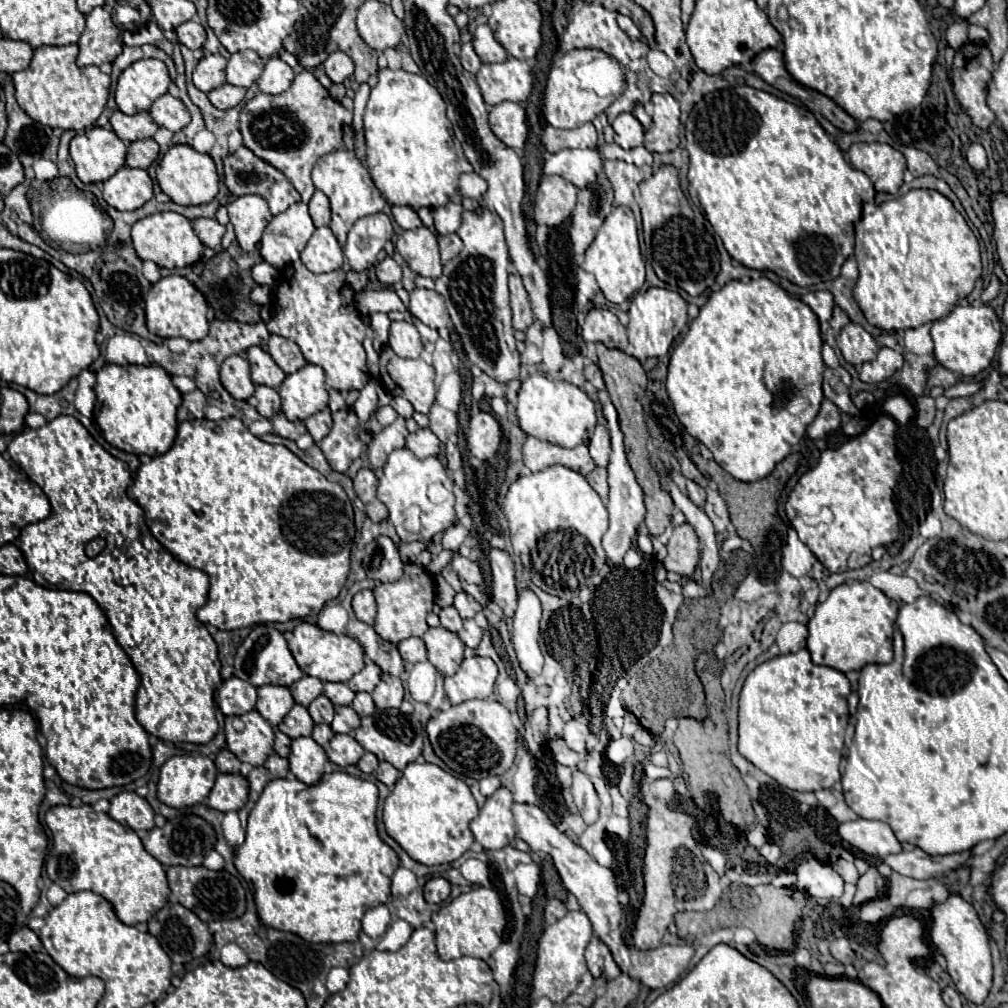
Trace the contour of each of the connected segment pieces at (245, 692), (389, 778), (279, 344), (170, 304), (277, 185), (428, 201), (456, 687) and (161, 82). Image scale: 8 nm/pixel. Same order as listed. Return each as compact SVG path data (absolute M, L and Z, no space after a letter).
M231 677L221 685L217 705L223 711L223 715L243 715L255 709L255 701L257 701L255 687L243 679Z
M379 763L377 771L375 771L375 777L377 777L381 783L385 783L389 789L393 789L395 781L399 779L399 775L401 775L401 771L397 771L391 763Z
M271 335L269 345L267 345L267 351L273 357L273 361L283 369L285 375L295 373L303 365L307 365L307 361L301 355L299 347L291 339L285 339L285 337L279 337L279 335Z
M169 275L159 279L149 295L145 305L145 319L149 333L157 337L183 337L187 341L201 341L207 335L207 301L205 297L181 275Z
M241 145L235 153L229 153L227 157L223 157L223 181L229 189L229 193L233 193L235 197L243 197L243 195L263 197L273 215L279 215L289 205L301 201L301 197L295 191L295 187L291 185L291 181L279 169L275 169L273 165L267 165L267 161L263 161L261 157L255 157L255 153L251 153L251 149L247 149L245 145Z
M379 69L379 81L371 89L371 97L365 107L365 145L367 157L365 165L379 191L385 193L387 201L393 205L407 205L411 209L419 207L439 207L449 203L455 195L457 179L461 173L471 173L473 167L463 155L459 141L453 137L451 121L445 115L445 101L439 91L427 83L425 77L407 73L403 69Z
M465 657L457 673L445 677L445 693L451 705L469 699L487 699L493 695L497 665L489 657Z
M159 59L135 61L117 81L115 101L119 111L127 115L149 111L151 103L167 93L169 83L171 79L167 75L167 67Z

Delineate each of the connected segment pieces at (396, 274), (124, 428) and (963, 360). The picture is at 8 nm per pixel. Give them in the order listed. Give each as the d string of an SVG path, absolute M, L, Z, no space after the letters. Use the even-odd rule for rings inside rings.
M391 257L383 259L381 263L377 263L375 273L377 273L377 279L383 285L395 285L397 281L401 281L401 267Z
M105 365L95 383L95 421L109 445L133 455L163 455L171 449L177 433L177 407L181 393L173 387L169 373L159 365Z
M957 305L947 317L933 323L931 337L935 343L935 357L945 369L963 377L973 377L991 365L1003 331L1001 321L991 305Z

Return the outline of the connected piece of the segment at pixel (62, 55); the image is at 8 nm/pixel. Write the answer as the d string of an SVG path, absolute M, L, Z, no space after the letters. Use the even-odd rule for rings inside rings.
M77 45L37 47L31 65L19 73L13 73L15 99L19 107L33 119L51 129L87 129L91 127L105 109L111 79L101 73L99 67L77 67L75 57L79 53Z

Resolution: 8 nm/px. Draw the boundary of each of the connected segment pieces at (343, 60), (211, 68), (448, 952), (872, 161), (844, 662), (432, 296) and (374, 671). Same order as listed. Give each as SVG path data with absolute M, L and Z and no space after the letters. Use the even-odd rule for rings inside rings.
M341 51L331 53L329 59L323 63L323 67L325 67L327 77L333 83L343 83L345 79L349 79L353 75L353 61Z
M207 55L199 61L193 71L193 83L199 91L209 93L225 83L225 67L227 59L221 55Z
M473 887L469 893L461 893L439 911L435 911L431 919L435 923L437 953L443 961L459 959L463 955L487 959L501 945L505 929L505 908L493 889Z
M855 143L849 147L853 169L867 173L875 191L897 193L903 185L905 157L887 143Z
M855 581L839 585L831 591L827 601L819 603L809 621L807 649L817 665L839 669L841 673L861 671L869 663L893 661L893 623L899 603L889 599L869 581Z
M415 289L411 293L409 311L417 319L421 319L425 325L429 325L431 329L439 329L449 323L449 313L445 309L445 301L437 291Z
M367 661L367 665L347 681L347 687L355 693L359 691L371 693L379 681L381 681L381 669L373 661Z

